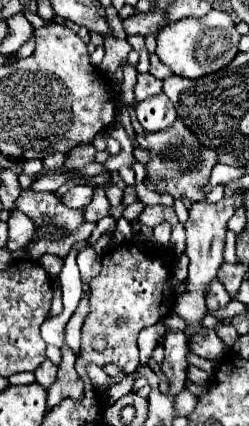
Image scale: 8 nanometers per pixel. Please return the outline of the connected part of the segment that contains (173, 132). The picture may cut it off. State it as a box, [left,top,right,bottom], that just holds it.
[136,118,218,202]

